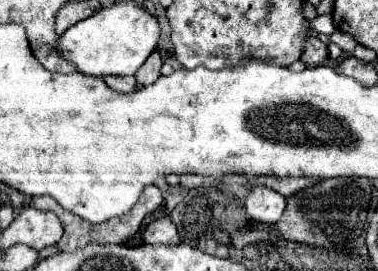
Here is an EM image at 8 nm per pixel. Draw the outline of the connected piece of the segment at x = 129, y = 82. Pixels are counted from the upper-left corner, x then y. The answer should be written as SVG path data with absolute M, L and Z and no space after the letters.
M108 77L104 79L108 87L116 91L134 91L136 89L136 79L134 77Z

